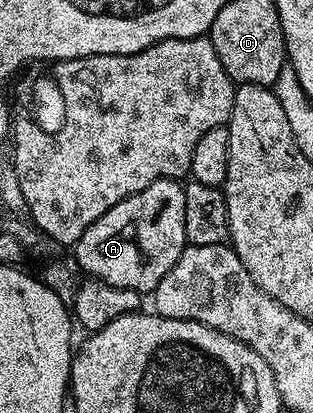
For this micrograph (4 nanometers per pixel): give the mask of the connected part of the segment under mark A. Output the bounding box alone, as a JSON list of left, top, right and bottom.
[74,179,187,294]

